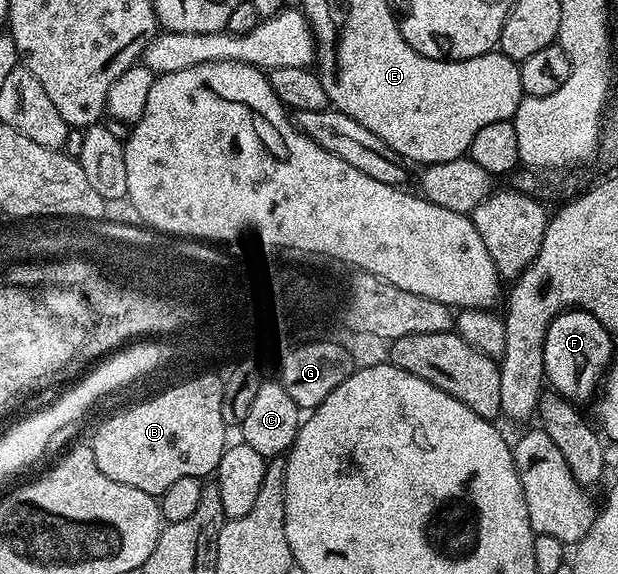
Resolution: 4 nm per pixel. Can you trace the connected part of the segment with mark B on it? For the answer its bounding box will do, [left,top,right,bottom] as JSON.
[89,371,229,495]

